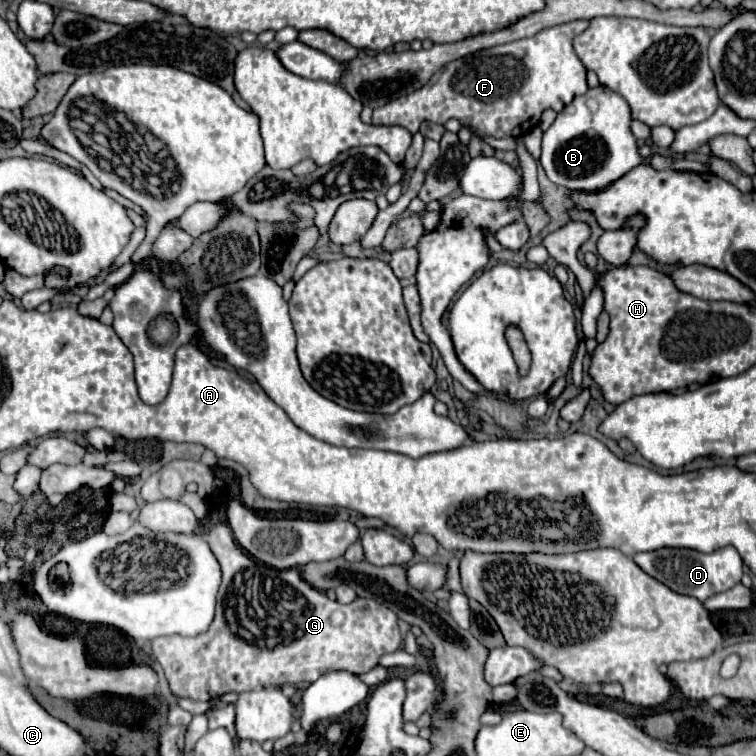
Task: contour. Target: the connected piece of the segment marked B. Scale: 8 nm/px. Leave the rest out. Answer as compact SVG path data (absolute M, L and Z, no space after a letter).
M606 86L590 88L584 96L578 96L572 104L568 104L562 112L558 112L552 126L544 132L540 164L546 170L546 176L558 186L566 186L570 190L586 190L586 192L602 190L612 182L616 182L618 178L622 178L642 162L636 138L632 138L632 132L628 130L630 120L632 116L628 104L624 102L624 98L620 98L620 94L612 94L612 90L608 90Z

